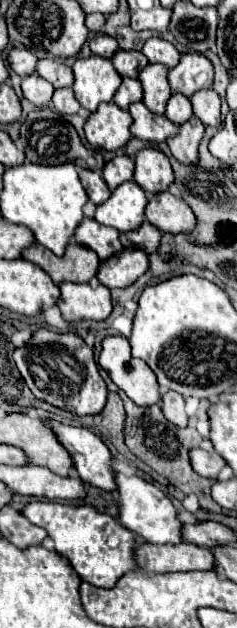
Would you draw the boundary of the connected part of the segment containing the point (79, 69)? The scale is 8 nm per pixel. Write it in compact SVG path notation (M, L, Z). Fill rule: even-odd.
M78 58L72 70L76 78L72 86L74 96L88 112L96 112L98 104L102 102L112 102L116 90L122 84L120 74L112 68L112 62L108 58Z

